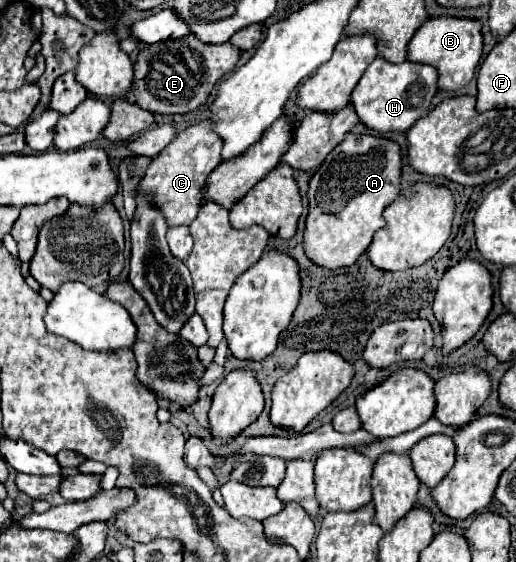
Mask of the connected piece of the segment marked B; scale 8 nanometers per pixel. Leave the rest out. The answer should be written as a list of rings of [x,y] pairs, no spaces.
[[[438,16],[428,18],[414,34],[408,44],[408,60],[432,64],[438,70],[438,88],[440,90],[458,90],[466,86],[480,62],[482,56],[482,24],[476,18],[458,18],[458,16]]]

